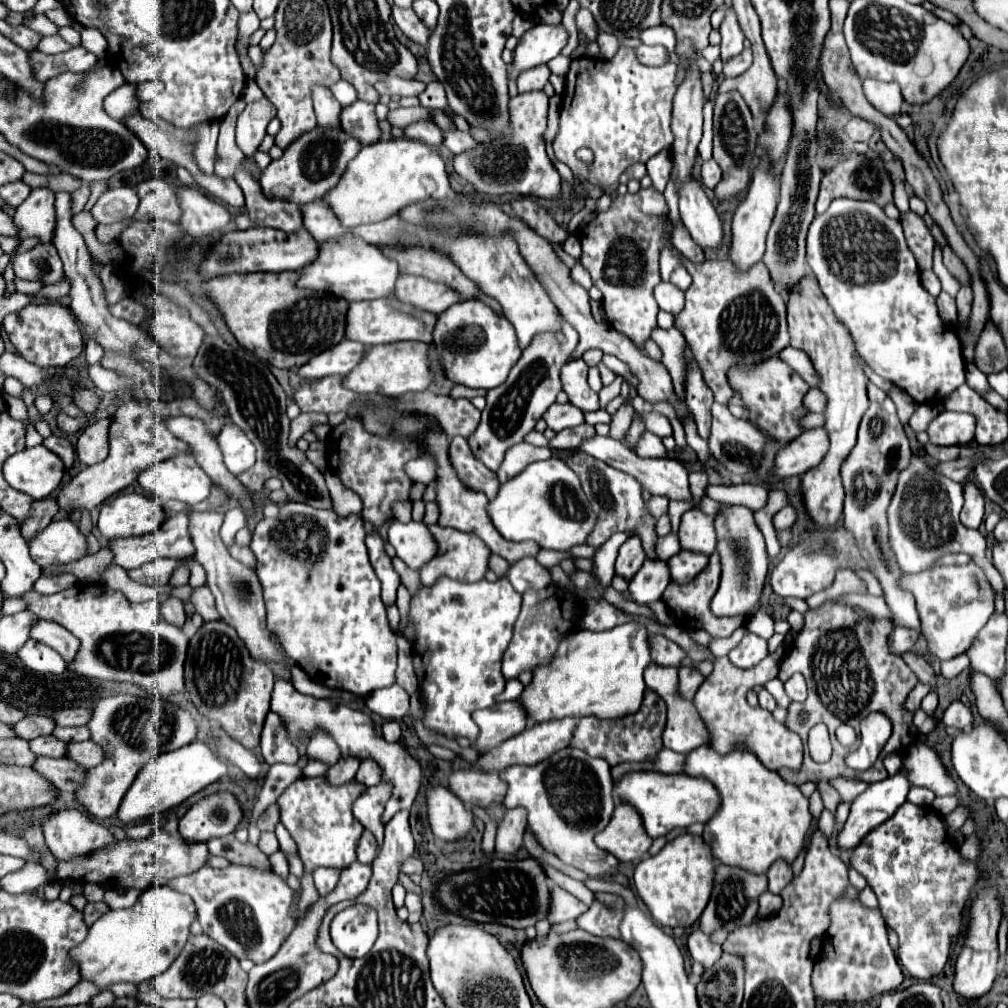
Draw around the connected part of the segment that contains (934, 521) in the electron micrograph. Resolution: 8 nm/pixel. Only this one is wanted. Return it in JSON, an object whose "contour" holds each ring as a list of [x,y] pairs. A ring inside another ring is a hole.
{"contour":[[[913,455],[909,467],[899,475],[897,491],[893,495],[893,503],[889,505],[889,539],[893,543],[893,551],[897,555],[897,561],[901,563],[901,569],[905,573],[919,573],[933,559],[939,559],[945,553],[967,553],[973,557],[973,561],[979,567],[985,567],[985,573],[989,575],[989,581],[993,583],[993,589],[1003,595],[1005,585],[1001,575],[997,575],[997,569],[989,563],[985,555],[985,535],[981,535],[975,529],[967,529],[959,521],[959,513],[963,507],[963,487],[961,483],[955,483],[943,475],[937,475],[929,471],[931,465],[925,463],[923,457]]]}

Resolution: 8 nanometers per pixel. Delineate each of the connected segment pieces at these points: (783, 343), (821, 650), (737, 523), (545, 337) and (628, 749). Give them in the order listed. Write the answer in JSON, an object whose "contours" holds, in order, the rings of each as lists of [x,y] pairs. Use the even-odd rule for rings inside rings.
{"contours":[[[[685,259],[685,269],[691,273],[693,283],[685,291],[683,311],[675,315],[675,327],[685,335],[715,401],[729,405],[735,389],[729,383],[727,371],[735,365],[757,365],[779,355],[779,351],[789,345],[785,321],[787,305],[781,295],[777,295],[769,271],[761,261],[747,271],[741,271],[731,261],[705,261],[693,265]]],[[[827,599],[821,607],[809,609],[805,613],[805,625],[799,631],[789,655],[781,663],[779,679],[787,681],[793,673],[801,673],[809,687],[809,697],[805,703],[793,703],[793,711],[789,711],[787,727],[791,731],[797,731],[807,747],[807,733],[813,725],[825,723],[831,733],[833,743],[833,755],[827,763],[815,763],[809,755],[809,749],[805,749],[805,759],[799,771],[795,773],[779,773],[787,783],[803,785],[807,781],[817,779],[835,779],[835,777],[847,777],[847,779],[859,779],[865,783],[877,783],[887,777],[887,771],[883,763],[875,763],[869,771],[853,771],[843,763],[843,757],[847,755],[847,747],[843,747],[835,739],[835,729],[839,725],[851,725],[857,727],[857,719],[865,717],[865,713],[881,711],[889,717],[893,725],[891,733],[891,747],[887,747],[887,755],[895,751],[905,751],[915,739],[917,729],[913,727],[913,713],[905,711],[901,703],[905,701],[907,693],[915,687],[917,679],[913,679],[913,671],[903,663],[901,657],[889,655],[885,651],[887,637],[893,631],[893,623],[889,619],[877,619],[873,615],[867,615],[865,619],[855,613],[853,605],[847,605],[839,599]],[[801,713],[807,713],[807,719],[801,719]]],[[[733,505],[727,513],[717,515],[717,551],[721,553],[721,583],[711,601],[713,615],[755,615],[759,609],[759,595],[769,571],[765,541],[753,521],[753,511]]],[[[563,321],[563,329],[559,331],[535,335],[531,345],[523,351],[519,363],[509,373],[509,379],[501,387],[487,391],[487,405],[481,413],[477,429],[469,437],[469,445],[477,459],[481,459],[491,471],[497,471],[505,451],[511,445],[521,443],[523,437],[535,427],[537,419],[549,409],[549,405],[555,403],[555,397],[561,391],[559,369],[575,353],[577,343],[579,333],[567,321]]],[[[647,691],[641,709],[633,715],[619,717],[619,719],[597,719],[593,715],[581,717],[577,723],[577,735],[573,735],[571,747],[579,747],[593,757],[601,757],[611,767],[623,761],[655,759],[657,751],[663,747],[661,731],[665,727],[665,715],[667,715],[665,701],[655,691]]]]}

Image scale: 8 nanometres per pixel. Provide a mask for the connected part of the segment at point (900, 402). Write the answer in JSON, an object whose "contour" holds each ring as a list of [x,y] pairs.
{"contour":[[[895,387],[893,389],[893,395],[889,395],[891,399],[893,399],[893,403],[897,405],[897,413],[899,413],[899,419],[903,421],[903,423],[907,423],[909,421],[909,417],[913,415],[913,411],[917,409],[917,405],[913,405],[911,403],[911,399],[909,399],[909,395],[905,395],[905,391],[901,391],[899,387]]]}

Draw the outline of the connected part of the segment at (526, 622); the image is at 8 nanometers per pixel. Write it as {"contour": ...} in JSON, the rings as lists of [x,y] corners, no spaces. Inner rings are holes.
{"contour":[[[553,583],[545,589],[525,591],[523,593],[523,609],[513,625],[513,637],[509,641],[509,647],[503,655],[503,677],[513,679],[519,677],[523,671],[533,673],[541,665],[549,665],[555,659],[559,643],[573,631],[575,619],[583,617],[587,613],[585,597],[579,593],[571,593],[569,589],[555,587]]]}

